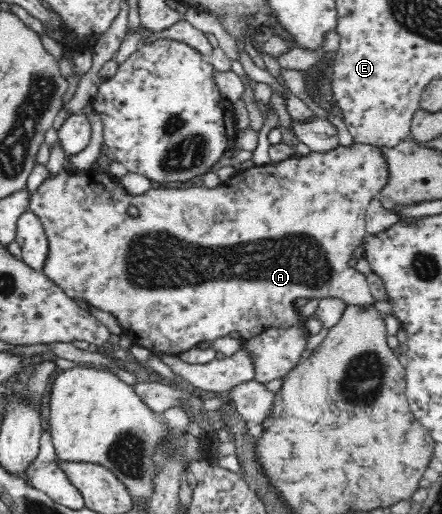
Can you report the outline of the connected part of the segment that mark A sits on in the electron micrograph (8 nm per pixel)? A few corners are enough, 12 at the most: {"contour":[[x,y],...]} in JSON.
{"contour":[[355,143],[144,194],[29,200],[43,272],[146,352],[238,332],[254,380],[349,266],[388,182]]}

